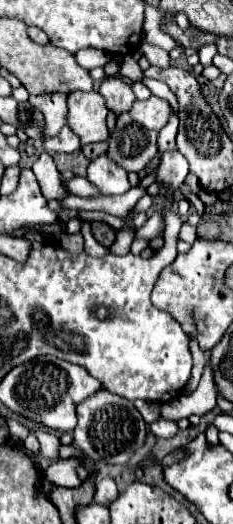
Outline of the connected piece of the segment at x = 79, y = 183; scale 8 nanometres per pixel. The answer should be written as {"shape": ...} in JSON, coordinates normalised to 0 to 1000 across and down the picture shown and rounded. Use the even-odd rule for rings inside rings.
{"shape":[[[322,336],[313,344],[279,347],[279,355],[288,355],[288,363],[296,363],[305,370],[322,370],[322,374],[408,374],[408,370],[416,370],[416,359],[408,359],[373,340]]]}

